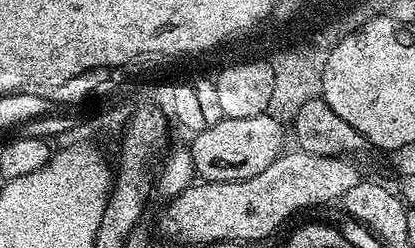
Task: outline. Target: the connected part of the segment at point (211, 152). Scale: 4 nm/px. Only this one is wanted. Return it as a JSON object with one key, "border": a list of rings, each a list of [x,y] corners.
{"border":[[[274,114],[257,117],[233,117],[217,121],[210,129],[194,132],[195,139],[189,144],[196,176],[202,182],[241,181],[257,177],[261,169],[269,169],[273,161],[284,154],[283,127]]]}

